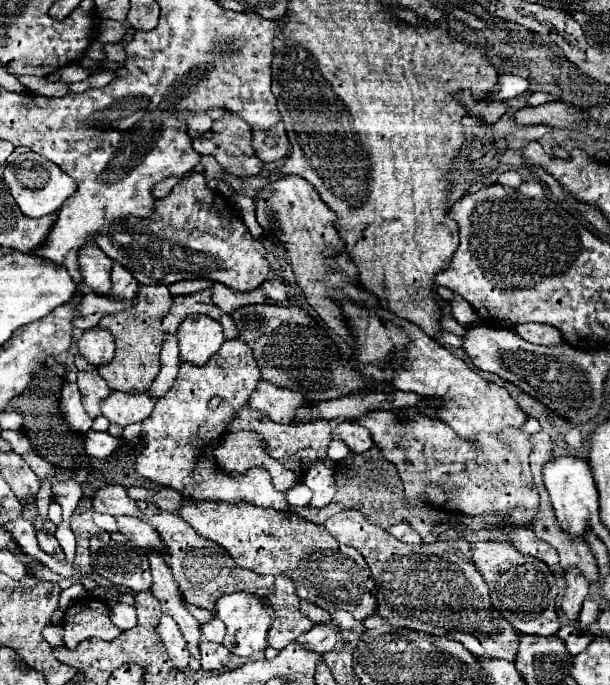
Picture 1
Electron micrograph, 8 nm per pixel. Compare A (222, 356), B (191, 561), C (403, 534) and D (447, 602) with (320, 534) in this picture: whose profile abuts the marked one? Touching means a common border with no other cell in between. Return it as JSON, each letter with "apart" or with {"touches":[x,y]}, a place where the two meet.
{"A":{"touches":[237,503]},"B":{"touches":[223,548]},"C":"apart","D":{"touches":[363,558]}}

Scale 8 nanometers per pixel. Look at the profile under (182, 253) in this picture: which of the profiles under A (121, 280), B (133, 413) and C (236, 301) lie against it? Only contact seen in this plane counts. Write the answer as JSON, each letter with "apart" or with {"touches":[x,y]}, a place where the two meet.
{"A":{"touches":[128,270]},"B":"apart","C":{"touches":[243,291]}}

